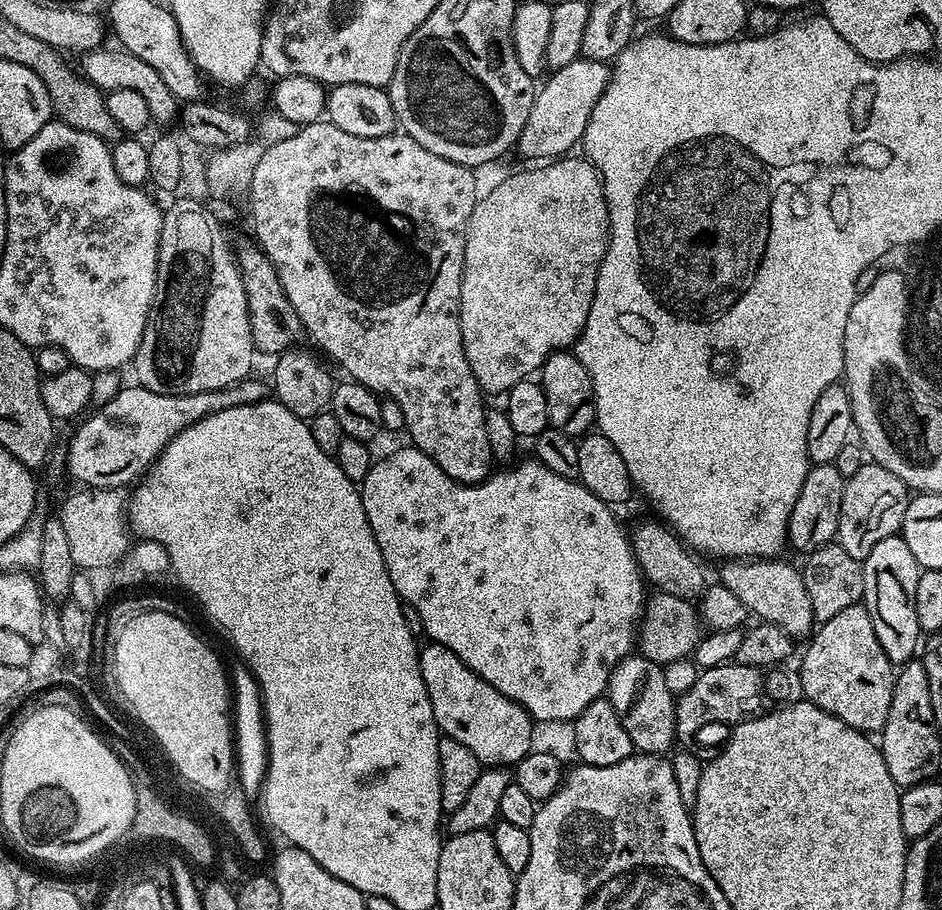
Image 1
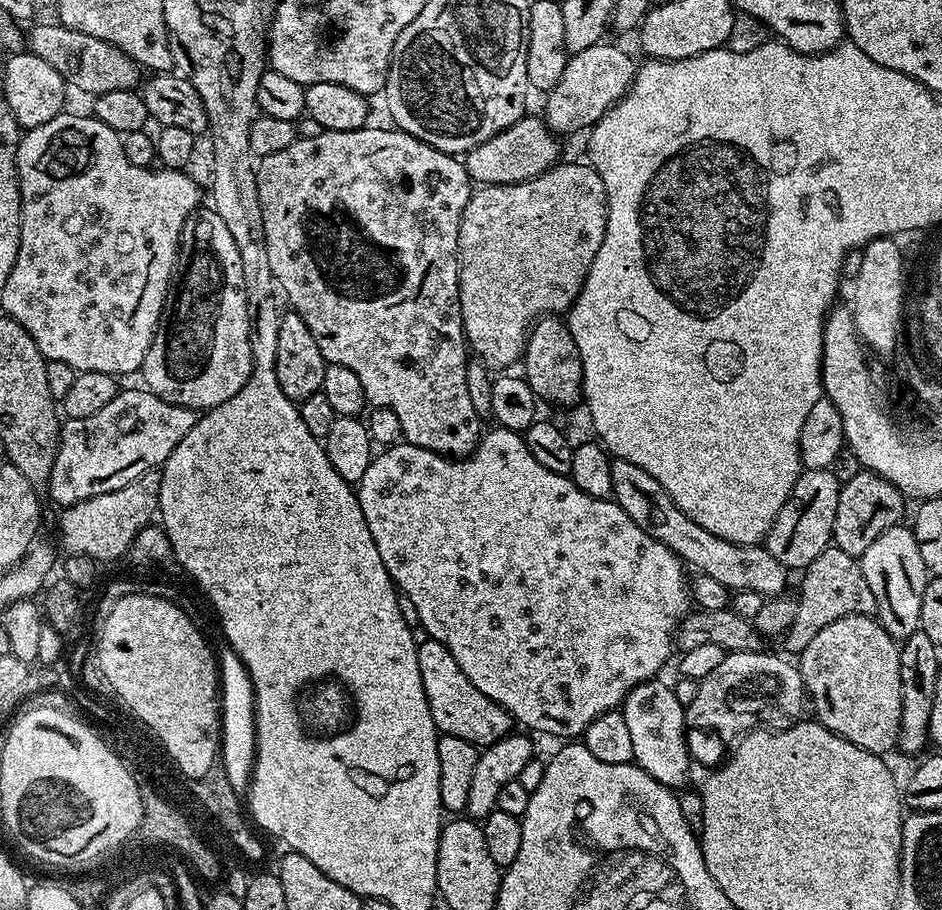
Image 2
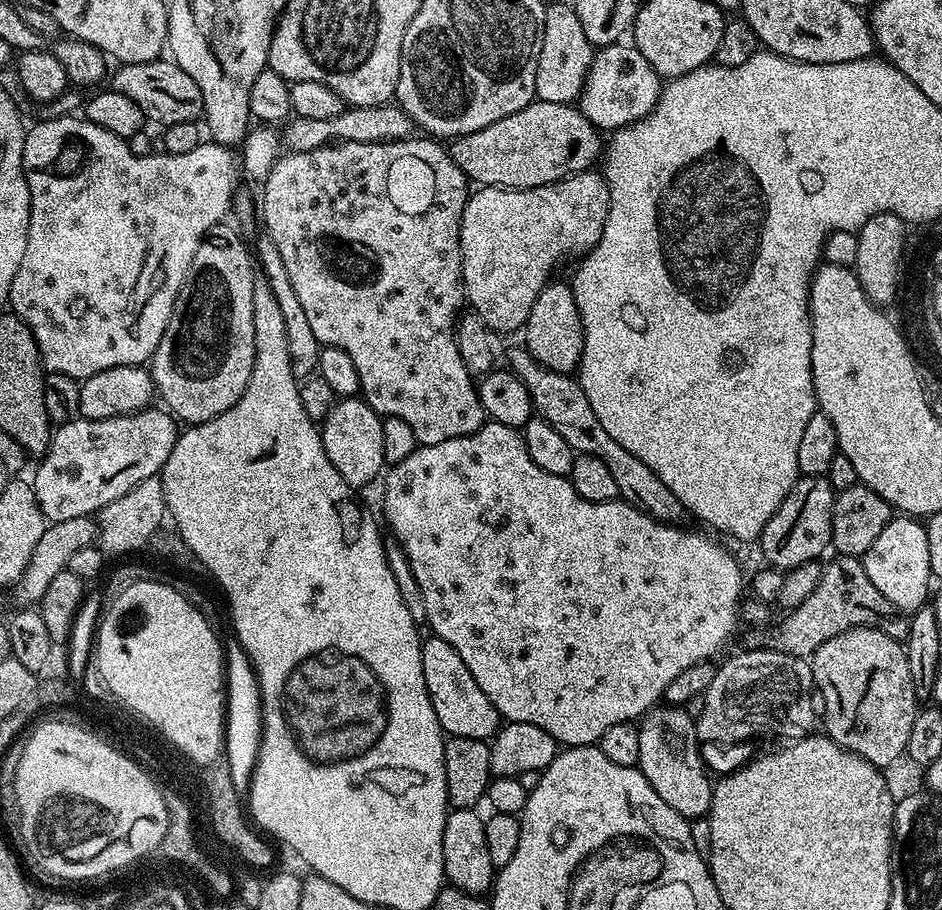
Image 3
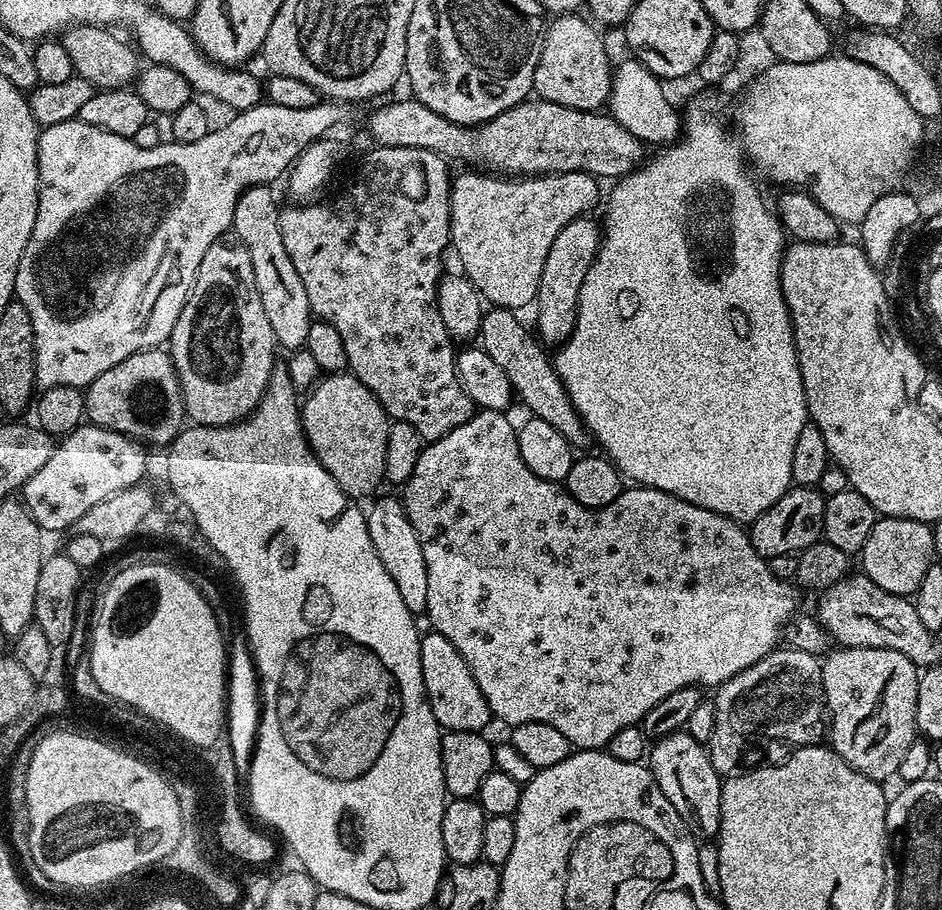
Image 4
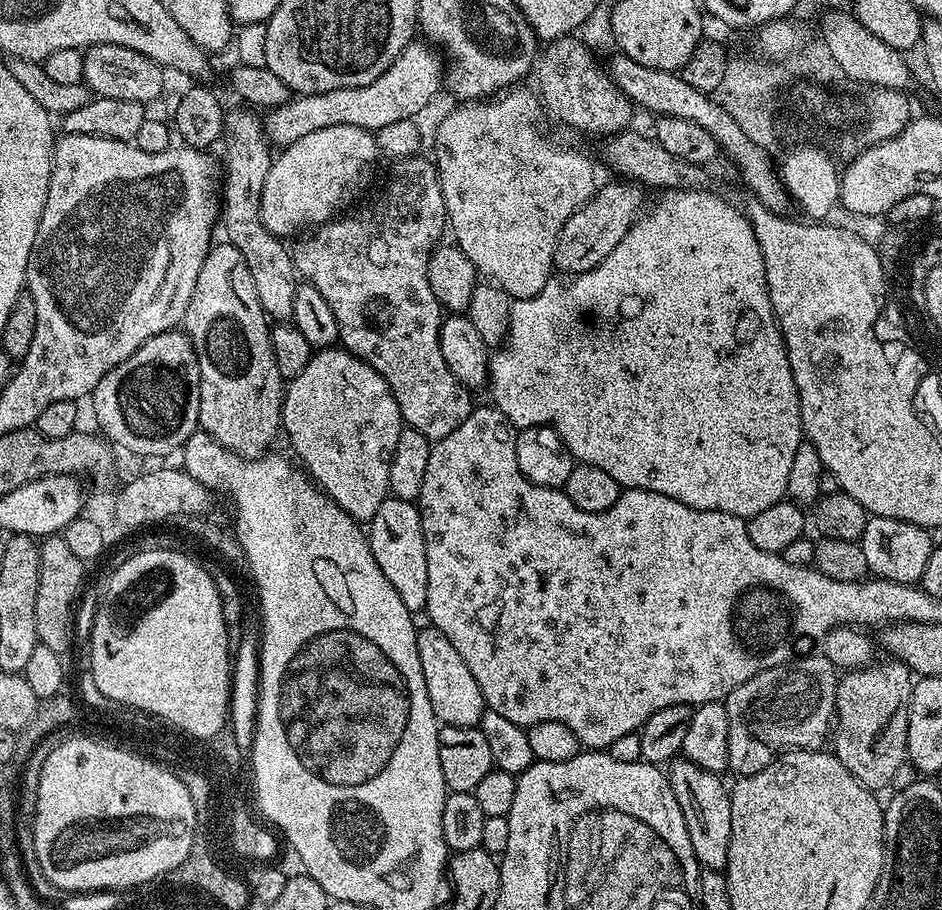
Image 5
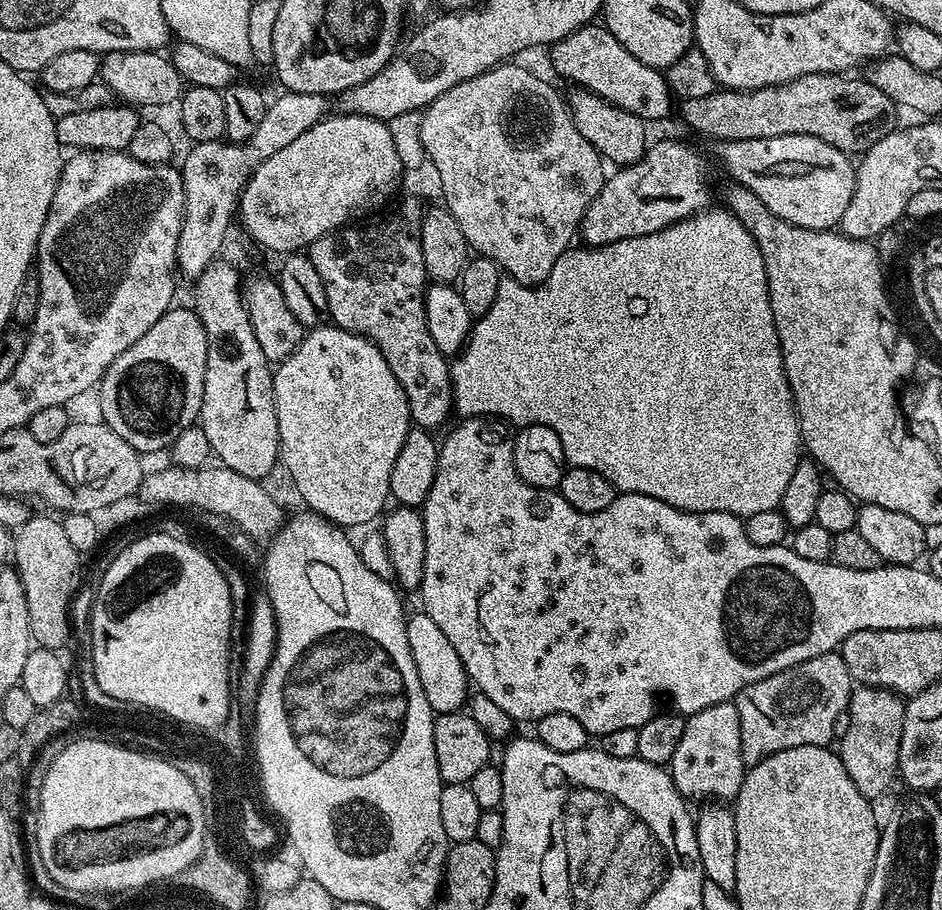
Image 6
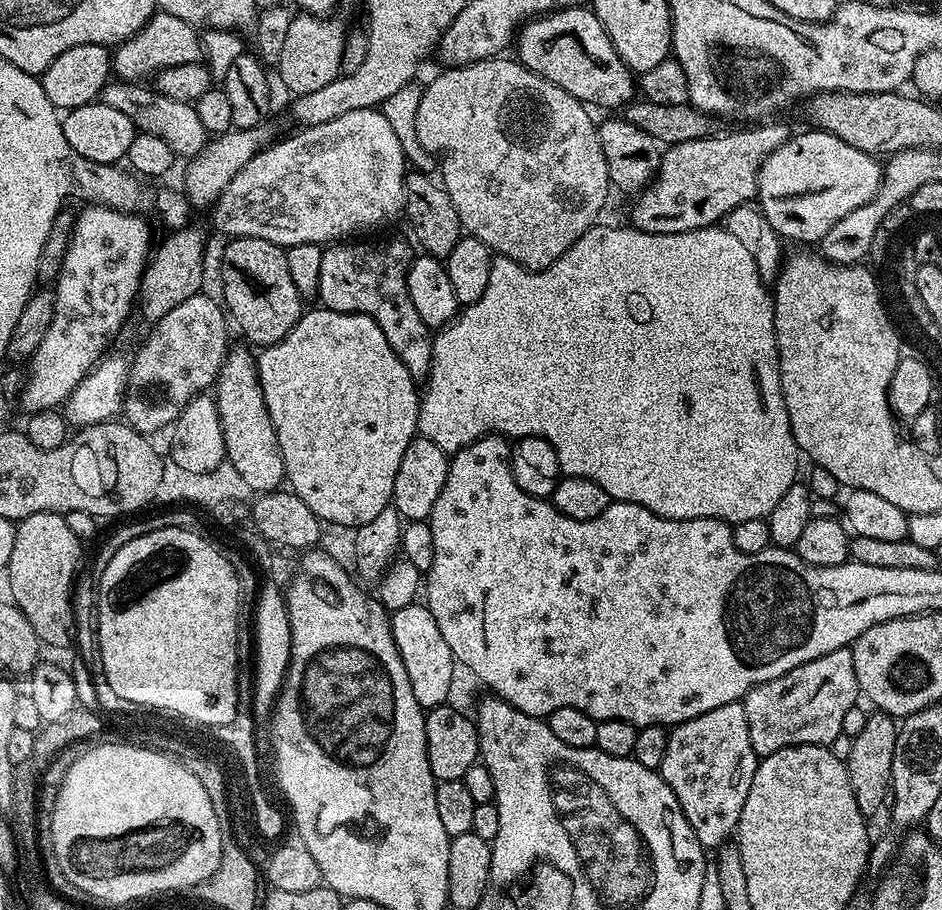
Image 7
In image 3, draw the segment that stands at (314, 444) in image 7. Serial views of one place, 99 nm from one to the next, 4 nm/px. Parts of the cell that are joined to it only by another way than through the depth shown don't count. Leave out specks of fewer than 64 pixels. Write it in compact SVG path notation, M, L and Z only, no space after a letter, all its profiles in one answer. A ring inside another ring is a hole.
M362 398L341 399L322 423L324 449L338 474L353 490L360 490L385 467L382 454L382 417Z

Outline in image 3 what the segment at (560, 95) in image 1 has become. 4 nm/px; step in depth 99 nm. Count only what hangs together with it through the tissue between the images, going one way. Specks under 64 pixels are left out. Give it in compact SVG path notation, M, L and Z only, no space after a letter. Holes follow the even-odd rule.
M617 42L599 49L584 77L584 91L580 94L578 107L583 116L601 130L625 128L627 124L644 119L660 100L661 76L635 46L624 43Z

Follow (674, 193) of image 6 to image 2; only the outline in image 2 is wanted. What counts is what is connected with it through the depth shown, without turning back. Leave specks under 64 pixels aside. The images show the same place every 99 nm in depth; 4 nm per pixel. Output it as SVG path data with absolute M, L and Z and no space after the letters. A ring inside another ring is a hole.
M559 315L542 316L533 323L526 336L523 371L534 394L544 403L557 404L560 408L572 408L584 398L584 363L578 350L578 342Z

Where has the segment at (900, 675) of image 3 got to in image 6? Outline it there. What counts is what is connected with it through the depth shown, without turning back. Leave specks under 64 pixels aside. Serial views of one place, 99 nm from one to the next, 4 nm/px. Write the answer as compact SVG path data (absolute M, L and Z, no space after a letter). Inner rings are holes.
M857 687L848 700L850 728L839 737L840 761L846 766L846 774L858 786L862 795L869 798L884 796L892 780L900 770L902 746L902 722L905 701L885 688Z

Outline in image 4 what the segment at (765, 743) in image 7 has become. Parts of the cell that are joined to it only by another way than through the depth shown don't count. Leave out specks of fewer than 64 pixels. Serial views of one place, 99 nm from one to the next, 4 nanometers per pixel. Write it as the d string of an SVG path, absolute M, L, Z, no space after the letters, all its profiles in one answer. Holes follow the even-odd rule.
M780 646L715 689L716 725L710 755L716 772L732 774L741 767L740 751L752 735L785 740L792 744L788 746L812 746L823 732L825 735L825 725L820 725L820 719L826 716L820 665L821 661L809 652Z

